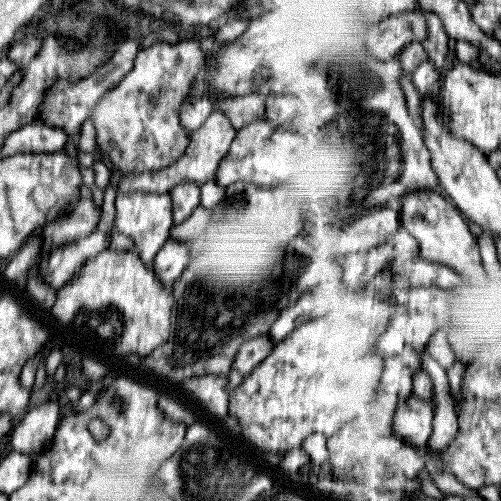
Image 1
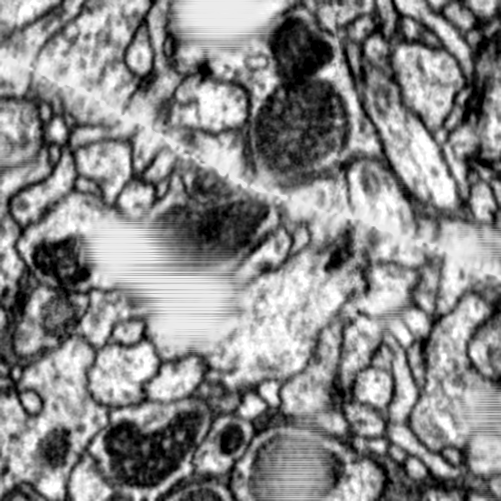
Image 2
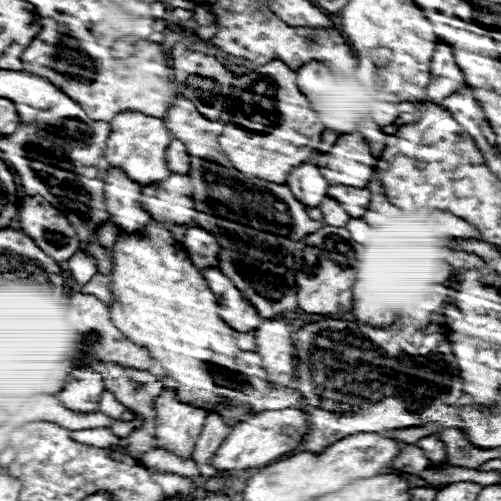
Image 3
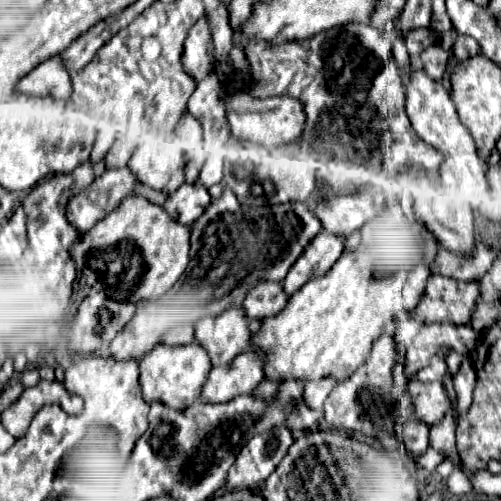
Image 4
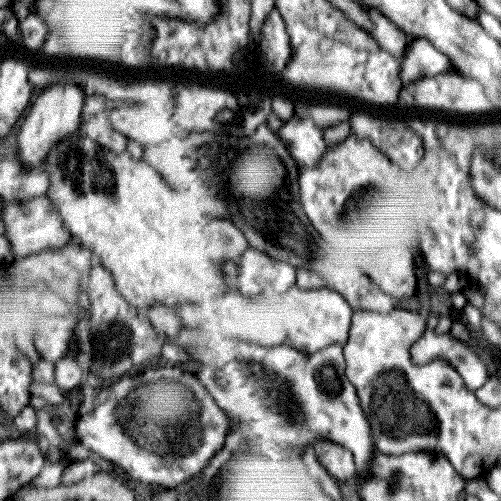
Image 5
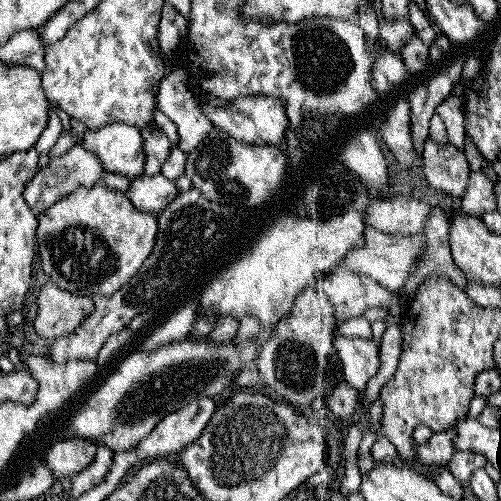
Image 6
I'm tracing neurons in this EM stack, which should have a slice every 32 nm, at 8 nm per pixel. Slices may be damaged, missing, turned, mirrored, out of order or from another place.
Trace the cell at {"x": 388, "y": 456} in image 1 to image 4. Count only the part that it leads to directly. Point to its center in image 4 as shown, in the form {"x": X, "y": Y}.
{"x": 414, "y": 435}

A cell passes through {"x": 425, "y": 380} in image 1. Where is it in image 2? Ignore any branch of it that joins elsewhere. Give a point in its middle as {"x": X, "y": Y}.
{"x": 383, "y": 359}

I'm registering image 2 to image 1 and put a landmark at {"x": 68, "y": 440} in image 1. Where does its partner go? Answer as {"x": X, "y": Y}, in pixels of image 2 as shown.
{"x": 1, "y": 407}

